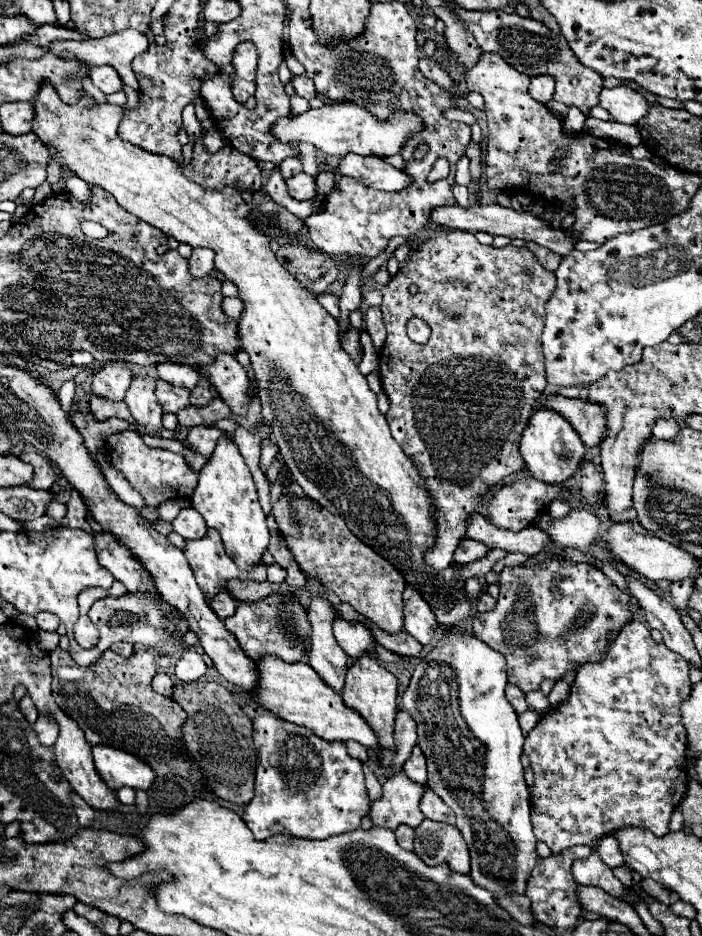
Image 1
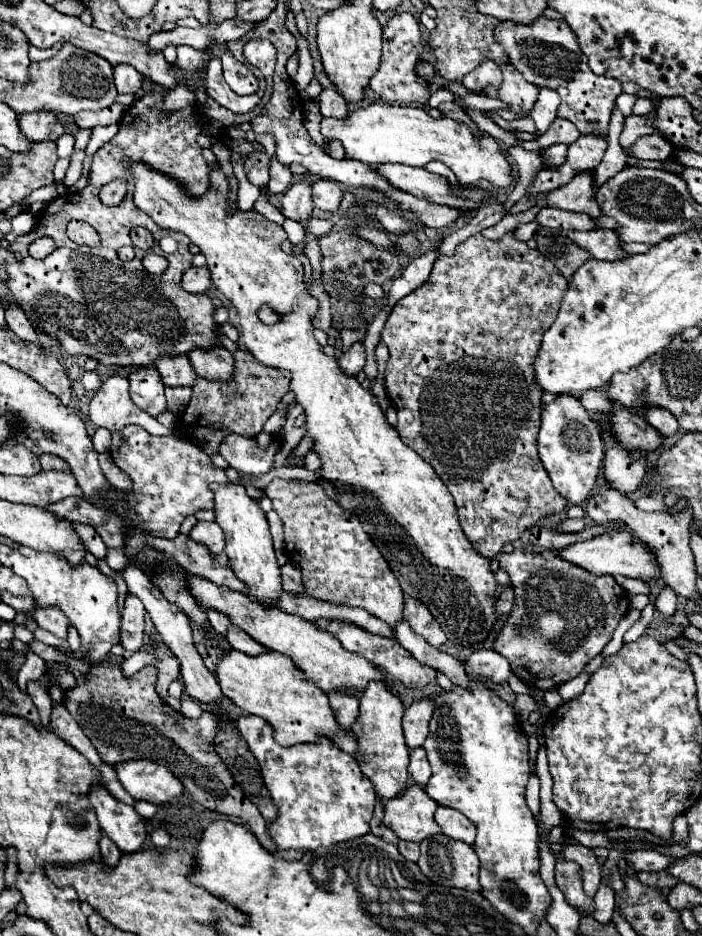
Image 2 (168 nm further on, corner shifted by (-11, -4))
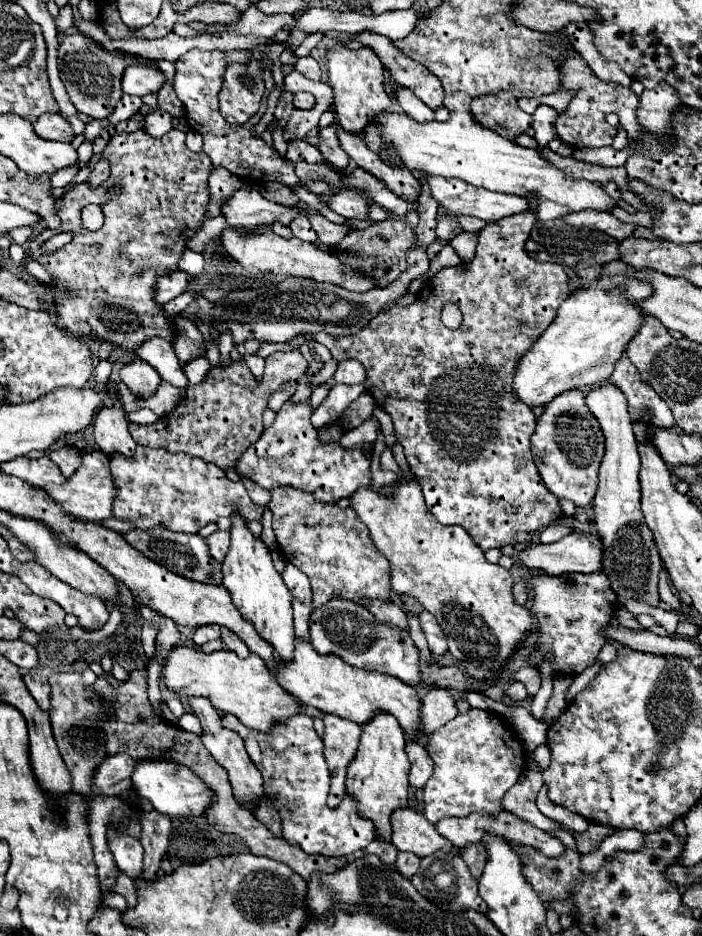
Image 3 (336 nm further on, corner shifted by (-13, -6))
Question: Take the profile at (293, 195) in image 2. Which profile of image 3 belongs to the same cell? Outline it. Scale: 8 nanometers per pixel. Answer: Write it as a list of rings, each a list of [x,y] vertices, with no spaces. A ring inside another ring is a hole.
[[[299,208],[299,212],[297,212],[297,216],[291,220],[291,230],[293,230],[293,236],[295,238],[299,238],[299,240],[305,240],[305,242],[315,242],[317,240],[317,234],[315,234],[315,230],[311,228],[311,222],[309,222],[309,218],[307,218],[307,214]]]

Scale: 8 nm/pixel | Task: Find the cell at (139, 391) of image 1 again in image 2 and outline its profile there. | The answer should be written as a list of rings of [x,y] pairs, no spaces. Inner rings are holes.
[[[139,368],[137,372],[131,372],[127,376],[129,380],[129,394],[135,406],[145,410],[151,416],[157,416],[165,412],[167,402],[165,402],[165,386],[161,382],[159,372],[151,368]]]

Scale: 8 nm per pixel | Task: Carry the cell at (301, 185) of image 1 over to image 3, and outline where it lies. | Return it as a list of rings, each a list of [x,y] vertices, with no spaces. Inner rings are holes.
[[[351,188],[335,192],[335,194],[329,198],[327,206],[329,206],[333,212],[341,214],[343,218],[347,218],[347,220],[367,220],[367,218],[369,218],[369,216],[367,216],[367,200],[365,200],[363,196],[359,196],[359,194],[357,194],[355,190],[351,190]]]

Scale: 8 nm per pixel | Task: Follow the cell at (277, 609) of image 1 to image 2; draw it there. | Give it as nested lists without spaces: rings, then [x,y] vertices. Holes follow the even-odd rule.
[[[231,624],[227,634],[225,634],[225,640],[231,644],[231,648],[235,650],[241,650],[249,656],[255,656],[255,654],[261,654],[261,652],[267,652],[267,648],[263,648],[259,642],[251,640],[251,636],[247,636],[239,626]]]

